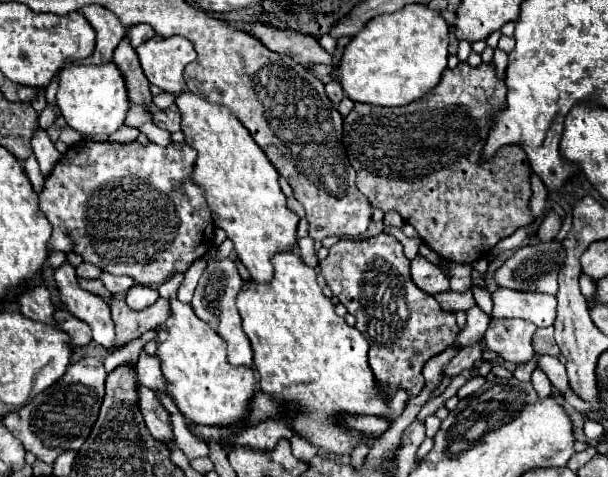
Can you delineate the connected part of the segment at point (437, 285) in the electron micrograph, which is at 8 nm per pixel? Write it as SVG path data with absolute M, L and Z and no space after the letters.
M416 256L410 260L410 274L414 284L428 292L428 294L436 294L436 292L446 292L450 290L448 286L448 278L444 274L444 270L436 264L432 264L430 260L426 260L424 256Z

